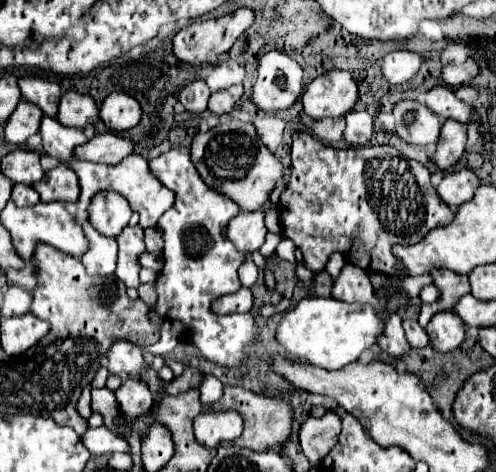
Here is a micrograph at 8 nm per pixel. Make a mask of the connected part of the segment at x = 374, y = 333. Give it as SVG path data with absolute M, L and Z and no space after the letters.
M305 297L291 309L277 327L277 341L285 347L285 351L295 359L305 359L311 365L323 367L327 371L343 369L345 365L359 359L359 355L377 343L377 337L383 333L383 319L377 317L375 309L365 303L345 303L337 299L321 299L321 297Z

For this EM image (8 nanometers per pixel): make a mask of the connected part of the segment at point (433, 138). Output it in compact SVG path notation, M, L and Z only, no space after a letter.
M399 101L393 109L397 135L415 145L437 143L441 121L419 101Z

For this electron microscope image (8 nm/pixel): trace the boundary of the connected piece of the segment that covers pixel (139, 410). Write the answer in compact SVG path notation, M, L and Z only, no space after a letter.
M123 377L121 387L115 391L117 403L125 413L125 421L133 421L139 415L145 415L153 403L153 393L139 377Z

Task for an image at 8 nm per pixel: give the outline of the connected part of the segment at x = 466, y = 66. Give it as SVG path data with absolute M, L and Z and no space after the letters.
M467 59L461 65L445 65L441 69L441 79L443 79L443 83L447 83L451 87L459 87L459 85L467 85L477 73L479 73L477 63L473 59Z

